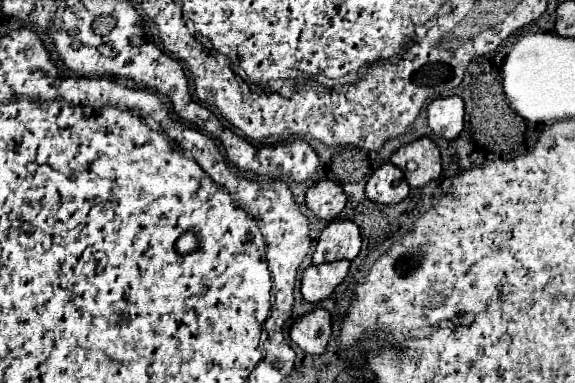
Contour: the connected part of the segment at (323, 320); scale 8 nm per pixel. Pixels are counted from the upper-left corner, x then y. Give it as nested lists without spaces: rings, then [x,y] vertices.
[[[314,308],[306,314],[302,314],[292,326],[290,326],[290,340],[298,344],[308,354],[322,354],[326,350],[326,344],[330,340],[332,326],[330,326],[330,314],[324,308]]]

